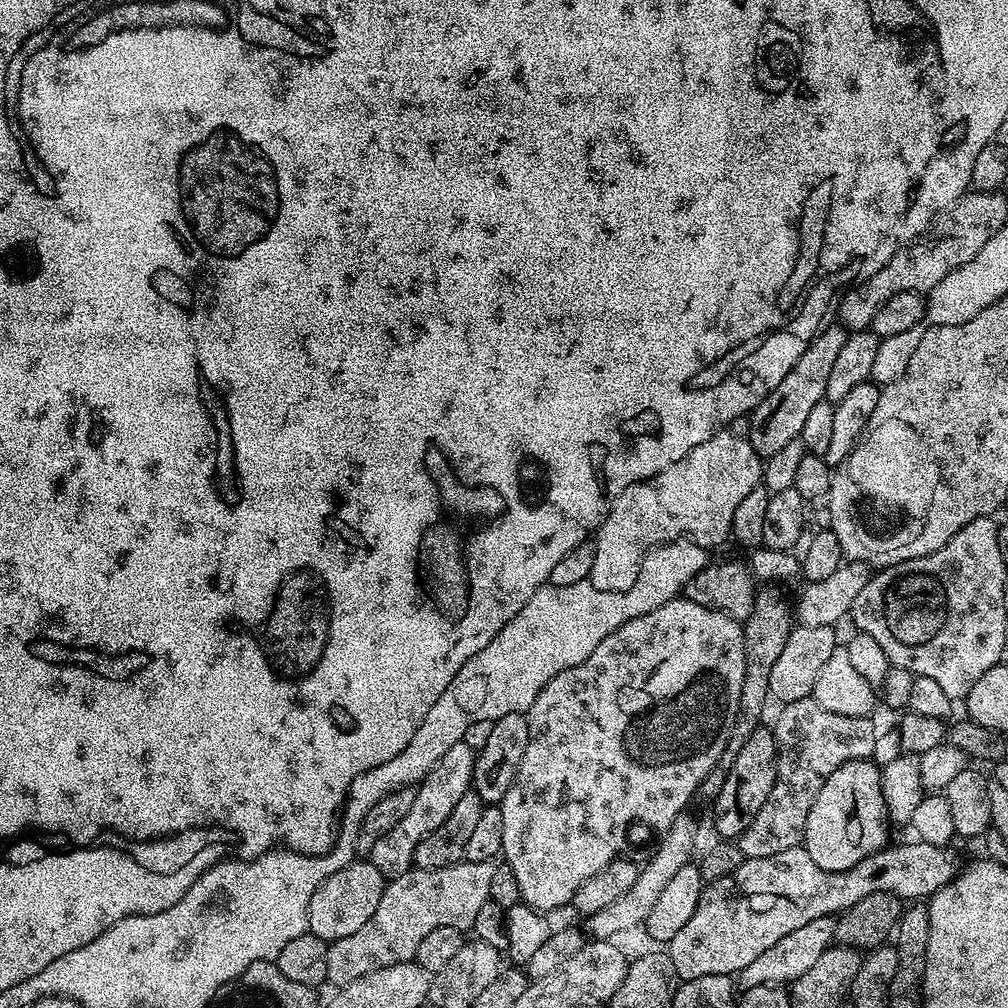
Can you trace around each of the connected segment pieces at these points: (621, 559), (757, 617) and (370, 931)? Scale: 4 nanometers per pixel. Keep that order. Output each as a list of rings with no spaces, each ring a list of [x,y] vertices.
[[[726,430],[711,436],[702,446],[694,446],[686,458],[666,466],[649,480],[639,480],[634,486],[622,490],[612,501],[606,518],[594,533],[594,566],[590,566],[588,580],[598,590],[607,592],[625,592],[634,586],[640,573],[640,564],[644,555],[653,548],[684,537],[691,538],[705,550],[712,550],[715,544],[729,539],[732,530],[734,509],[750,490],[754,490],[762,480],[762,460],[756,455],[747,439],[732,437]]]
[[[764,586],[755,593],[752,613],[743,621],[744,629],[744,673],[742,674],[742,694],[738,698],[738,714],[734,726],[730,730],[730,738],[726,738],[726,746],[722,754],[718,754],[718,762],[702,778],[702,782],[696,788],[695,799],[701,800],[704,806],[711,805],[718,798],[722,785],[726,783],[726,774],[734,767],[734,761],[746,743],[746,738],[754,734],[756,728],[761,727],[764,716],[764,707],[770,704],[768,691],[770,690],[770,670],[774,662],[782,654],[786,646],[786,638],[792,633],[794,627],[794,608],[784,597],[780,586]]]
[[[464,860],[445,868],[414,866],[406,874],[391,877],[384,885],[384,893],[378,901],[377,908],[374,909],[374,914],[370,914],[370,919],[364,923],[362,930],[329,943],[326,958],[327,983],[343,986],[354,982],[354,978],[362,978],[362,974],[370,974],[386,966],[415,961],[416,951],[422,938],[426,938],[426,934],[430,934],[430,930],[435,930],[437,926],[454,926],[461,930],[471,929],[478,918],[478,910],[482,910],[482,906],[489,899],[490,881],[493,879],[495,868],[496,864],[491,860],[486,862]]]

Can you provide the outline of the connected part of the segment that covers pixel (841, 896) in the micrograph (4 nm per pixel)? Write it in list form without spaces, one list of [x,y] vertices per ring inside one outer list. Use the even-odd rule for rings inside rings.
[[[915,843],[885,846],[873,856],[867,856],[862,862],[841,872],[822,870],[822,866],[816,865],[814,858],[810,858],[810,854],[802,846],[782,850],[782,854],[770,854],[766,858],[745,858],[742,866],[734,870],[734,874],[726,874],[726,878],[705,883],[704,893],[698,898],[698,906],[694,906],[690,922],[686,922],[686,926],[682,926],[682,930],[678,930],[678,934],[674,934],[672,941],[666,945],[677,977],[685,981],[706,974],[739,974],[746,966],[750,966],[750,962],[754,962],[754,958],[758,958],[758,954],[770,950],[774,942],[786,938],[786,934],[806,926],[806,922],[814,922],[814,918],[835,917],[854,906],[854,902],[862,902],[866,894],[889,892],[904,902],[920,902],[930,898],[956,876],[956,856],[948,852],[952,850],[938,844]]]

